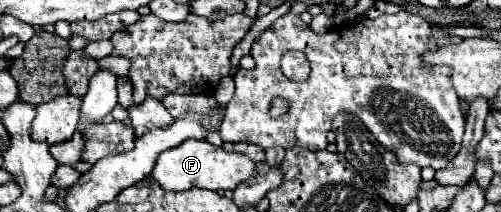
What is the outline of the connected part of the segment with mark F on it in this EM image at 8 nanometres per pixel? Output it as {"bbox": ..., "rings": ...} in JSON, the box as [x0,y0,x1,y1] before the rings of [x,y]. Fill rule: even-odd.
{"bbox":[150,139,256,191],"rings":[[[190,139],[174,149],[162,151],[150,173],[150,179],[158,183],[164,191],[190,191],[192,187],[202,187],[210,191],[232,191],[238,183],[254,175],[256,165],[250,163],[246,155],[226,153],[222,147],[212,147],[208,141]]]}

